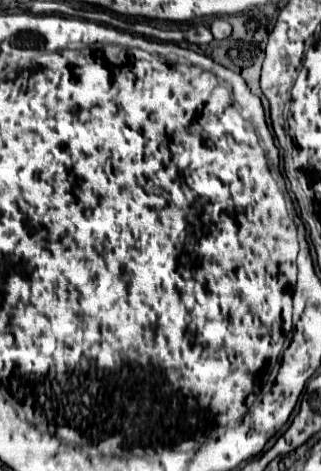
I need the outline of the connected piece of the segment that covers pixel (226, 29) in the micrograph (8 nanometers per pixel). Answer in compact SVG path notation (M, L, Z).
M214 19L214 23L210 25L210 31L212 31L214 39L226 39L226 37L230 37L232 27L226 19Z

